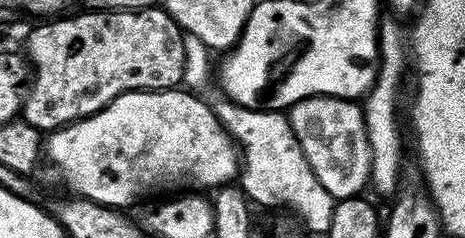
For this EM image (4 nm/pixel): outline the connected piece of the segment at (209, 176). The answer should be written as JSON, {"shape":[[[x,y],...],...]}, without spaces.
{"shape":[[[188,89],[122,93],[98,113],[53,130],[46,139],[47,162],[49,159],[56,166],[61,181],[72,190],[69,192],[73,196],[113,209],[128,209],[131,203],[159,191],[184,193],[189,189],[219,189],[231,184],[242,166],[237,144],[220,123],[215,110],[199,97]]]}

